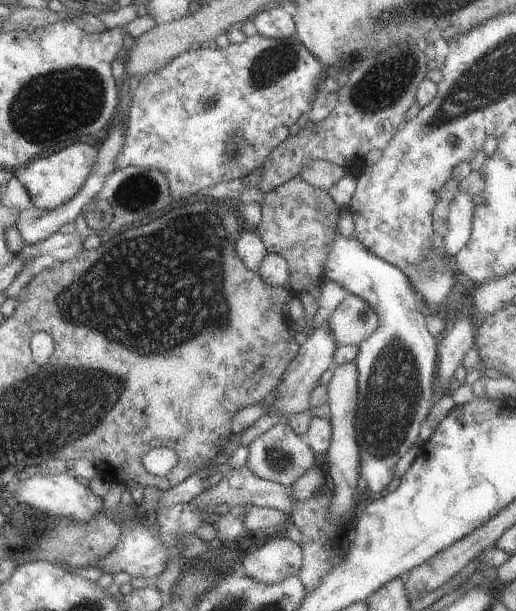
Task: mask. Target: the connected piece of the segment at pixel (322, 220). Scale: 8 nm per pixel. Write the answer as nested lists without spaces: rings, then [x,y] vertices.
[[[295,176],[289,182],[269,190],[261,198],[261,220],[257,224],[257,232],[267,254],[279,254],[287,262],[289,290],[293,294],[303,294],[301,286],[319,286],[323,262],[329,252],[327,246],[337,232],[339,206],[325,190],[307,184],[301,176]]]

